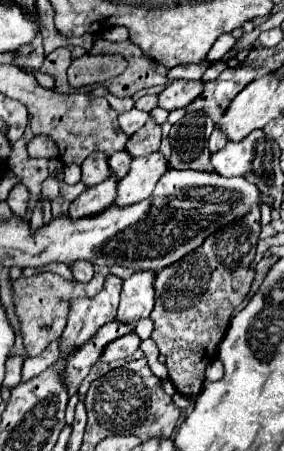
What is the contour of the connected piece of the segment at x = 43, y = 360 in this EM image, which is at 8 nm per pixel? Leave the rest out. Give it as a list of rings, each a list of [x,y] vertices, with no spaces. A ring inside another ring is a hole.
[[[52,341],[48,345],[48,349],[42,353],[42,355],[36,355],[36,357],[28,357],[22,365],[22,381],[28,381],[36,375],[40,375],[42,371],[46,371],[50,367],[52,361],[56,361],[60,357],[60,351],[58,351],[58,341]]]

